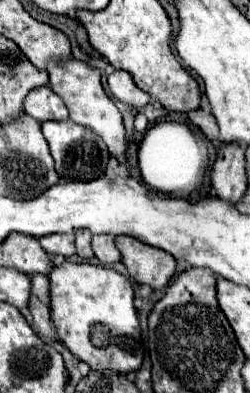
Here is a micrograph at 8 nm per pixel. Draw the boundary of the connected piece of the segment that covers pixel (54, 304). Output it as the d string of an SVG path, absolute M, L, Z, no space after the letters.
M64 261L60 267L54 267L48 279L54 329L72 355L88 363L92 371L138 371L144 349L140 341L140 323L132 303L134 289L130 279L110 267L72 261Z

